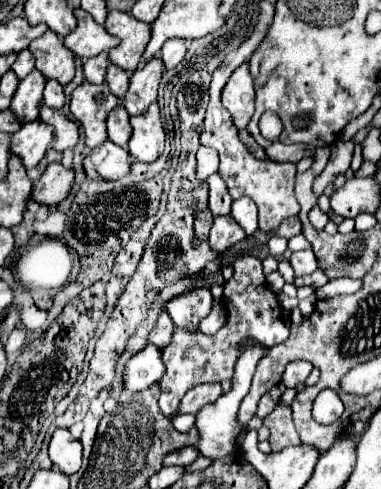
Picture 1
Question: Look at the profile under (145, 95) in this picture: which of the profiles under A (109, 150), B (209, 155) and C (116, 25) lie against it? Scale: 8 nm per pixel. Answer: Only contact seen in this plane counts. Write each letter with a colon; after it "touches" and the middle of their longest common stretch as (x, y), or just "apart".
A: apart
B: apart
C: touches (136, 69)

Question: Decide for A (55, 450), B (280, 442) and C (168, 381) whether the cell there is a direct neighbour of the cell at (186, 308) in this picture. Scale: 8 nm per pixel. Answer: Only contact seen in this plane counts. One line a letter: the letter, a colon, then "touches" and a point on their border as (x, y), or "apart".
A: apart
B: apart
C: touches (186, 328)

